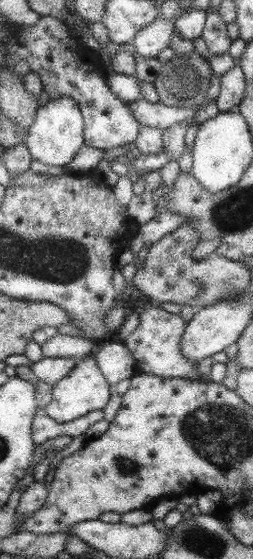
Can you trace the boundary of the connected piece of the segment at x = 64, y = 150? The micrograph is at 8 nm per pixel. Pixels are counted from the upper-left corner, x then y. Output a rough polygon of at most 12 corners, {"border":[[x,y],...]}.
{"border":[[78,101],[38,106],[24,144],[39,167],[63,167],[83,143]]}

